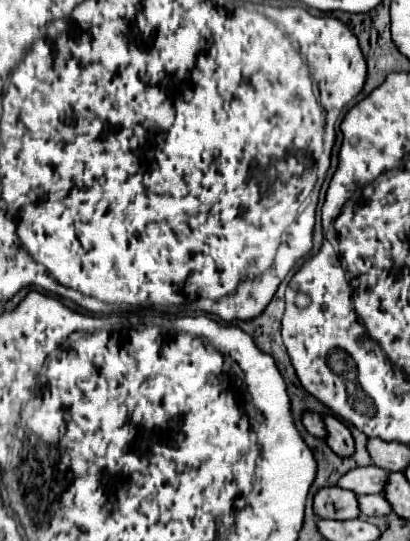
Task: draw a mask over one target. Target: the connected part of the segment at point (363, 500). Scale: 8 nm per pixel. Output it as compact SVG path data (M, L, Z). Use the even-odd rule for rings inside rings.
M382 494L358 496L358 508L364 516L386 516L392 512L390 504L386 502L386 498L382 498Z

